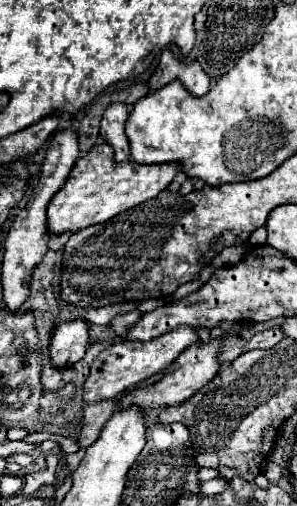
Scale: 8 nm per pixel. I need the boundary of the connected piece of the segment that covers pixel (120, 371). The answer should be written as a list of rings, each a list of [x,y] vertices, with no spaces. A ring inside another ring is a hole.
[[[180,325],[180,327],[172,329],[170,333],[164,333],[150,341],[118,341],[118,343],[110,345],[96,357],[96,361],[91,366],[90,377],[87,378],[86,386],[83,388],[83,400],[88,405],[92,405],[92,403],[100,403],[104,399],[112,399],[112,397],[124,393],[126,389],[138,385],[140,381],[146,381],[152,375],[166,369],[192,343],[200,343],[198,333],[192,327]]]

